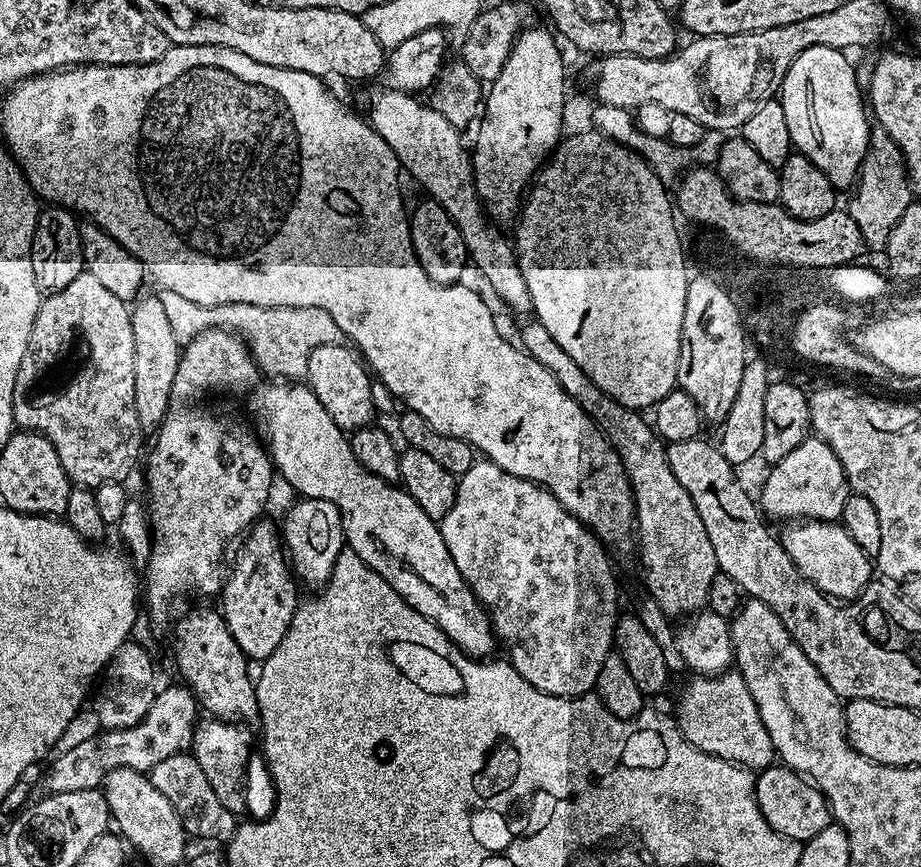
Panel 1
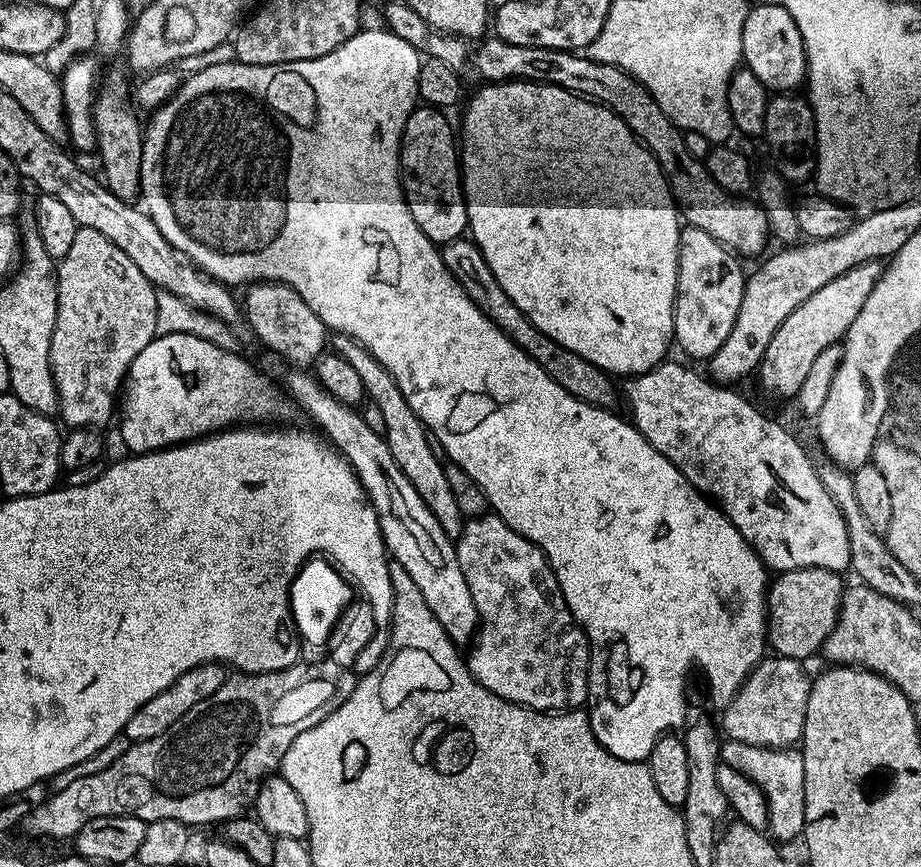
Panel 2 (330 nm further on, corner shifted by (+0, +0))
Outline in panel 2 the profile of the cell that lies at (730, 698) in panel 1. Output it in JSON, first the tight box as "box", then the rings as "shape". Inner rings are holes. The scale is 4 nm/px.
{"box":[720,739,806,840],"shape":[[[725,739],[720,745],[723,764],[746,774],[762,790],[768,803],[767,831],[771,839],[792,840],[801,835],[806,823],[806,786],[804,785],[804,754],[799,747],[763,748],[752,746],[750,742]]]}

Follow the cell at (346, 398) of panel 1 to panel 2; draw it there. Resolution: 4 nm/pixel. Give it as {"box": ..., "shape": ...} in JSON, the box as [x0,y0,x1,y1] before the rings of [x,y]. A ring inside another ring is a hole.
{"box":[242,282,330,366],"shape":[[[257,282],[247,285],[248,292],[242,296],[242,312],[246,324],[252,327],[252,332],[272,352],[277,352],[284,360],[289,360],[292,366],[312,366],[317,358],[323,356],[330,344],[329,329],[302,302],[302,298],[293,288],[275,282]]]}

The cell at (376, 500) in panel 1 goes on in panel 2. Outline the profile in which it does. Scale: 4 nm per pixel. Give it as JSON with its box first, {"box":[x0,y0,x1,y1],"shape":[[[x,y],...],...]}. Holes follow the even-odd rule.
{"box":[118,334,293,452],"shape":[[[166,334],[150,341],[146,350],[134,358],[122,385],[118,431],[126,438],[130,452],[158,452],[162,448],[186,444],[190,440],[198,440],[202,436],[240,426],[245,422],[276,422],[279,416],[293,411],[291,399],[242,357],[240,352],[227,352],[214,346],[214,342],[194,338],[194,334]]]}

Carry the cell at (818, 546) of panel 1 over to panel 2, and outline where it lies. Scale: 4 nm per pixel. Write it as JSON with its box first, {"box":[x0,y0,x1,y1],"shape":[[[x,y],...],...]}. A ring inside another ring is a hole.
{"box":[622,362,850,573],"shape":[[[661,362],[652,371],[641,372],[639,376],[633,376],[625,383],[628,385],[622,388],[622,392],[623,395],[624,392],[628,395],[628,408],[632,411],[631,423],[635,424],[636,429],[650,441],[654,450],[662,453],[699,492],[703,492],[705,496],[719,505],[728,515],[730,523],[740,531],[742,538],[746,538],[746,542],[757,552],[762,563],[769,569],[781,573],[792,571],[795,568],[822,567],[832,572],[843,573],[843,568],[847,569],[850,565],[850,538],[846,534],[846,522],[842,518],[834,498],[830,494],[826,494],[826,486],[822,486],[816,473],[816,464],[804,453],[803,446],[778,421],[771,420],[764,412],[759,412],[746,397],[739,396],[735,387],[721,386],[709,379],[707,375],[701,374],[699,376],[694,369],[687,368],[684,364],[668,363]]]}

